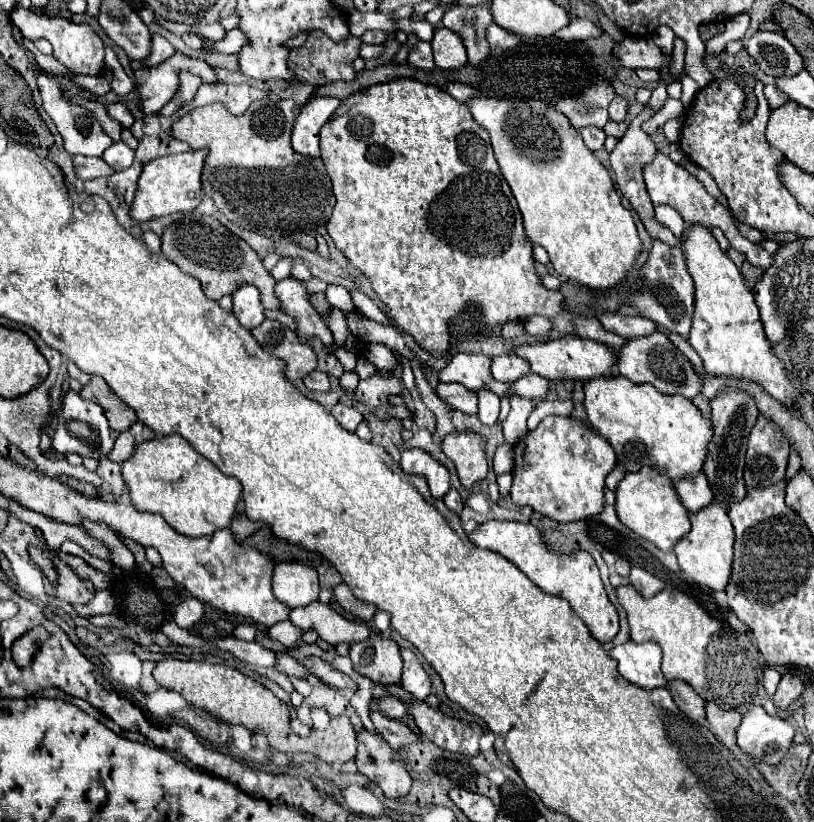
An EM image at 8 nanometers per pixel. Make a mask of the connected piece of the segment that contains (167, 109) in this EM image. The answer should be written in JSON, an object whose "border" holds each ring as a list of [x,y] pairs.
{"border":[[[181,72],[179,76],[181,76],[179,92],[177,92],[177,94],[167,102],[167,106],[163,106],[163,110],[161,110],[165,116],[171,116],[179,106],[183,106],[185,102],[189,102],[189,100],[195,96],[199,84],[203,84],[203,80],[201,80],[199,76],[191,76],[189,72]]]}

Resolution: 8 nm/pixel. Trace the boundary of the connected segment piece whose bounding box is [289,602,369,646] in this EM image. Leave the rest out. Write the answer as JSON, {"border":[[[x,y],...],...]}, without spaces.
{"border":[[[311,602],[305,608],[293,608],[289,614],[289,622],[301,628],[303,632],[315,630],[319,638],[331,646],[337,646],[341,642],[361,642],[369,636],[369,628],[365,624],[349,622],[341,614],[337,614],[329,604],[321,602]]]}

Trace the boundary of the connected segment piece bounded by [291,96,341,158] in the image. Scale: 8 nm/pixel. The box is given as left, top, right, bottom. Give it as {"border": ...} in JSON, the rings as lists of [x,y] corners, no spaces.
{"border":[[[317,96],[303,106],[301,114],[295,120],[293,136],[291,136],[291,144],[293,144],[295,152],[299,152],[303,156],[313,156],[313,158],[321,156],[319,130],[333,116],[333,112],[337,110],[339,104],[341,102],[337,98]]]}

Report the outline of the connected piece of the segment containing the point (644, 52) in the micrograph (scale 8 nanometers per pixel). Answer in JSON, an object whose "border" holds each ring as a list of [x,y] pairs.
{"border":[[[627,36],[621,44],[613,46],[613,56],[623,68],[661,68],[669,66],[671,56],[665,56],[651,38]]]}

